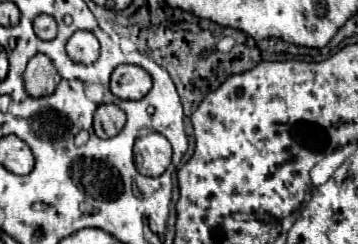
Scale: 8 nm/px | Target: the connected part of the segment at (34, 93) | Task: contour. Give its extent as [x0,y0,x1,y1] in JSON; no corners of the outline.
[24,54,62,98]

